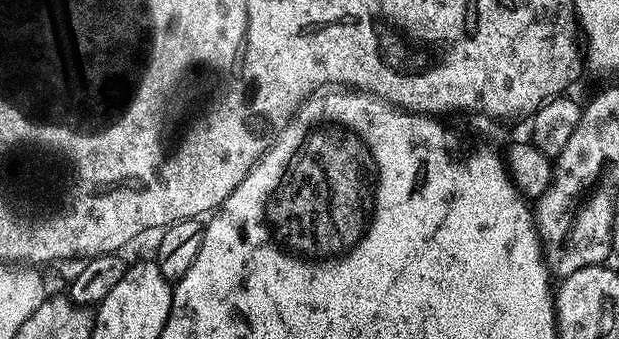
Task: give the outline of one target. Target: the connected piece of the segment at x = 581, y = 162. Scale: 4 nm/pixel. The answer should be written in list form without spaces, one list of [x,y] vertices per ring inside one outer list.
[[[576,127],[571,140],[567,140],[567,148],[563,148],[563,152],[559,152],[555,160],[553,179],[540,198],[536,199],[535,229],[538,238],[541,239],[543,261],[558,279],[566,278],[573,272],[573,268],[563,264],[563,260],[559,260],[563,254],[561,242],[567,242],[565,232],[577,234],[577,222],[579,222],[577,216],[581,206],[579,206],[579,196],[573,196],[573,192],[579,190],[579,186],[587,182],[587,178],[595,179],[595,176],[599,176],[599,167],[601,167],[601,158],[595,156],[595,150],[591,148],[591,138],[587,138],[583,130]]]

